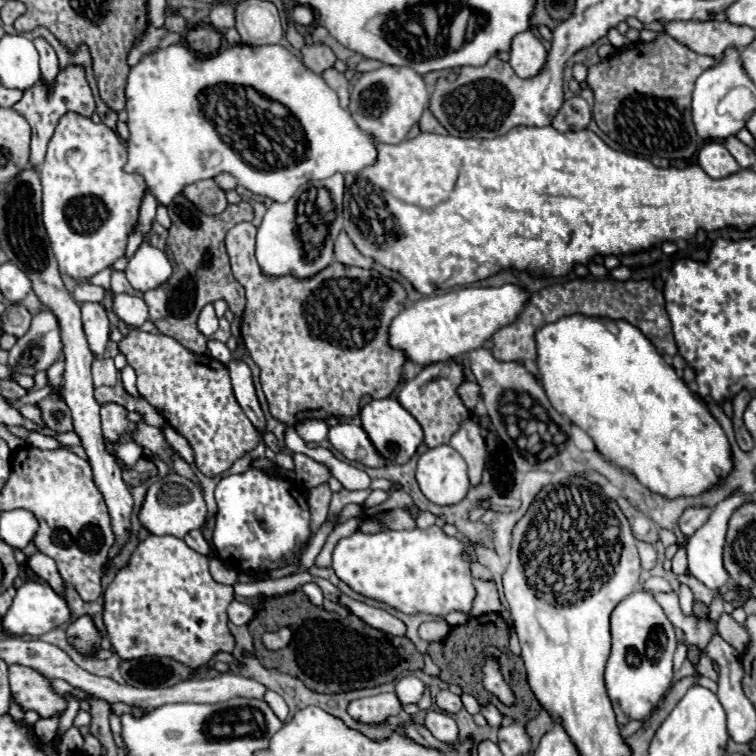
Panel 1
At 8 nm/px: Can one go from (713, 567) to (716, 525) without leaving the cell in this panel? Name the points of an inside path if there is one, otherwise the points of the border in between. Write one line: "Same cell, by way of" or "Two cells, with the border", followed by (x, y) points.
Same cell, by way of (713, 546)

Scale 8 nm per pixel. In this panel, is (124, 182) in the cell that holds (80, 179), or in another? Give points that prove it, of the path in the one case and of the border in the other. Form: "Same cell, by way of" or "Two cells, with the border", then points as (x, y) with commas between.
Same cell, by way of (108, 187)

